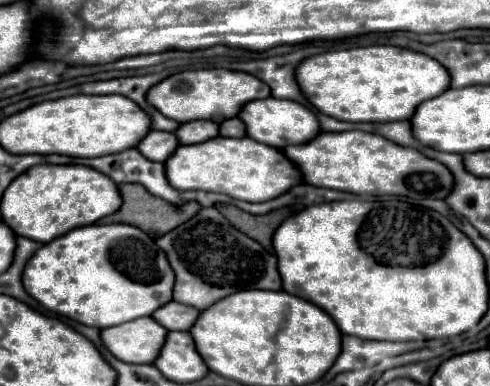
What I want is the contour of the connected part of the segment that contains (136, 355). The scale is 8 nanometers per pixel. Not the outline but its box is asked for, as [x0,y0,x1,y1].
[100,317,168,363]

